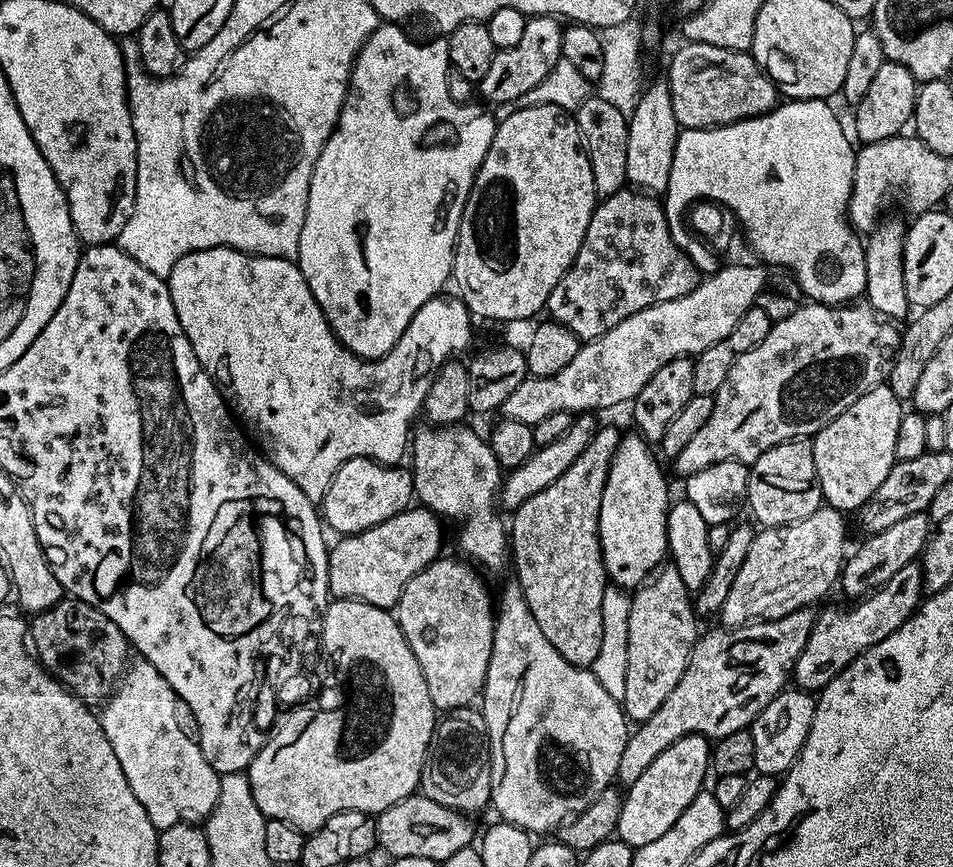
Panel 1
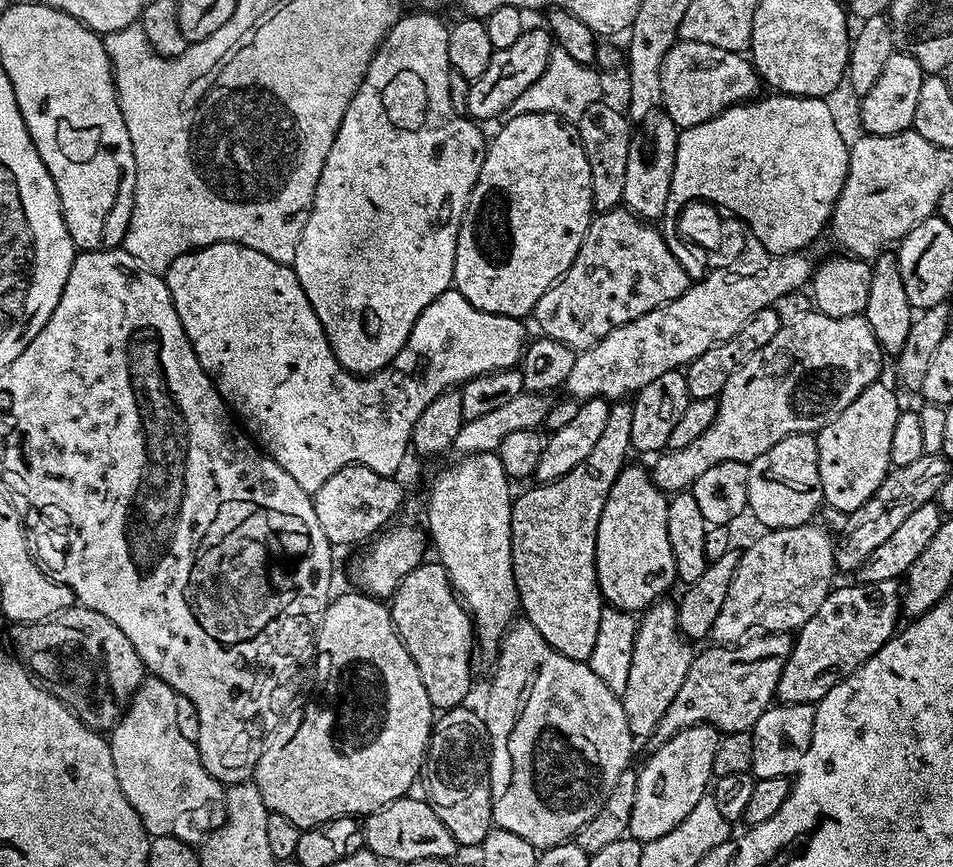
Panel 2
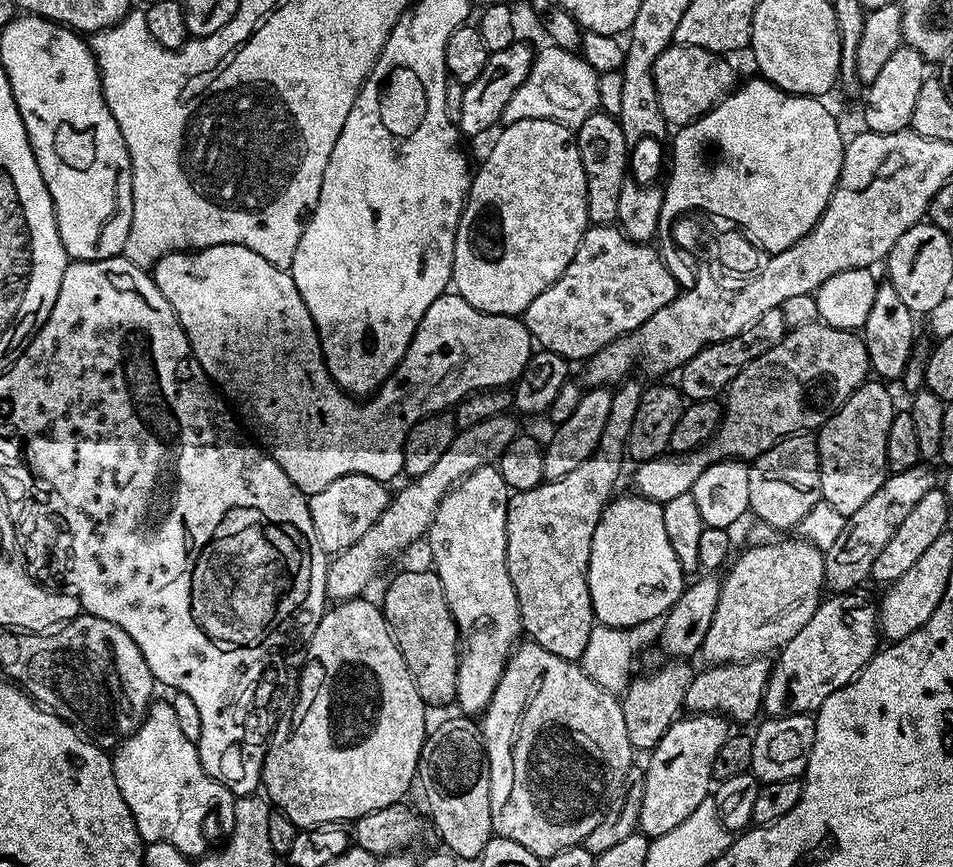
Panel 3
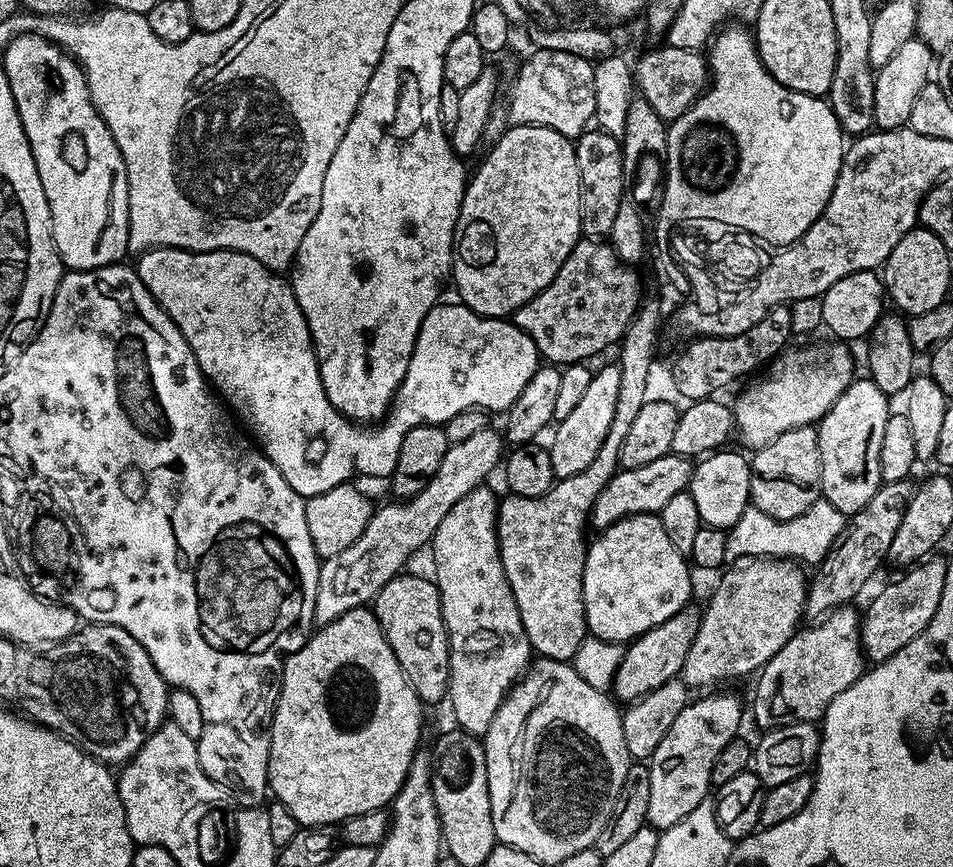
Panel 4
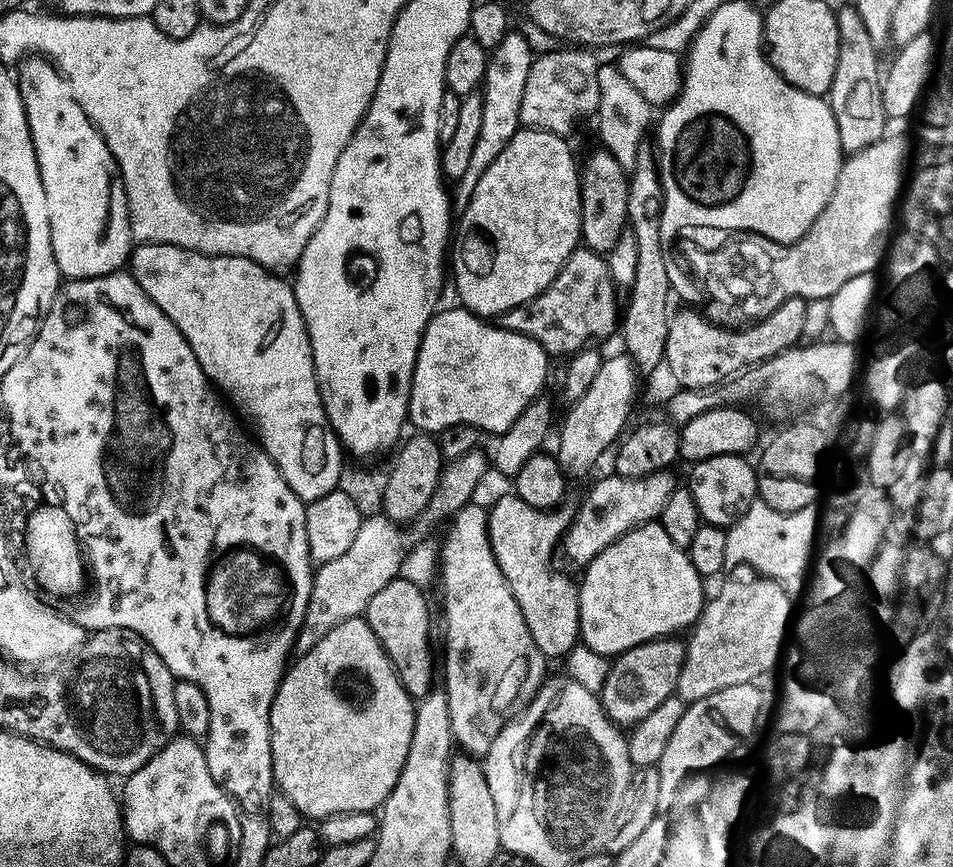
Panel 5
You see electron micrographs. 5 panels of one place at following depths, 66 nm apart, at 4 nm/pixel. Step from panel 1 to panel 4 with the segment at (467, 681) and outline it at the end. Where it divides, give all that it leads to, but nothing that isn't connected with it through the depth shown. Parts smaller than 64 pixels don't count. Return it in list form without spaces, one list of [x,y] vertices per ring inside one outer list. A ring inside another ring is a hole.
[[[396,576],[377,594],[374,611],[384,631],[398,666],[406,674],[410,686],[425,705],[443,701],[448,695],[448,675],[450,674],[450,650],[448,631],[442,618],[440,589],[435,579],[424,576]]]

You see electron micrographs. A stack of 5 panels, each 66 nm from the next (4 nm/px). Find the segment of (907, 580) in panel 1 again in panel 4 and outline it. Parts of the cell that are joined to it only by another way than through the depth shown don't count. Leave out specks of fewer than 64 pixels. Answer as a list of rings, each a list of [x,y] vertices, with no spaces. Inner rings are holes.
[[[855,607],[835,608],[827,616],[817,619],[813,628],[801,627],[760,669],[756,680],[756,697],[752,712],[760,730],[806,722],[819,721],[824,711],[865,671],[866,657],[860,642],[862,619]]]

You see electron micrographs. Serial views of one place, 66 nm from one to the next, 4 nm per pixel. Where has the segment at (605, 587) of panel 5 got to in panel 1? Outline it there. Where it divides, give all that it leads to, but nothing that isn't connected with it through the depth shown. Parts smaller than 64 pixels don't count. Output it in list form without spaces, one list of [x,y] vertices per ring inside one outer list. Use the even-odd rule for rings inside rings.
[[[639,434],[631,435],[621,435],[602,490],[602,506],[598,510],[604,571],[613,585],[627,590],[639,588],[665,563],[668,556],[666,522],[670,507],[668,480],[656,461],[653,445]]]

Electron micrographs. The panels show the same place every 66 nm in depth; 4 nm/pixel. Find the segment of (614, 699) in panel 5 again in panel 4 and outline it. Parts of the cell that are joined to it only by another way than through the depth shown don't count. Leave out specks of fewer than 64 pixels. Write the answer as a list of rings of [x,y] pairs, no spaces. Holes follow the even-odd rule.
[[[699,607],[683,608],[678,610],[678,614],[674,614],[674,618],[666,618],[662,626],[654,626],[649,632],[644,632],[631,641],[625,647],[622,662],[614,674],[611,691],[615,699],[620,702],[641,700],[646,694],[658,690],[658,686],[677,679],[683,673],[690,646],[694,646],[701,615]]]

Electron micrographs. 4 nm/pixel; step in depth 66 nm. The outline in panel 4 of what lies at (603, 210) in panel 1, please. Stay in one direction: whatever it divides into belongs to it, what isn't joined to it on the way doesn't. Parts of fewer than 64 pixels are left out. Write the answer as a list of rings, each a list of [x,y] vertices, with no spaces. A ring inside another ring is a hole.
[[[581,238],[570,250],[562,270],[554,274],[550,286],[546,286],[530,302],[526,302],[514,314],[514,322],[534,342],[537,353],[547,363],[563,366],[583,364],[591,361],[591,356],[604,352],[608,347],[619,345],[624,338],[626,326],[630,326],[632,315],[642,303],[640,296],[640,276],[631,264],[619,260],[611,243],[597,242],[592,238]]]

